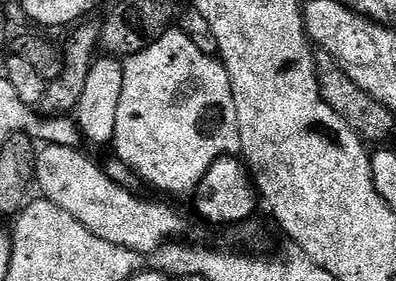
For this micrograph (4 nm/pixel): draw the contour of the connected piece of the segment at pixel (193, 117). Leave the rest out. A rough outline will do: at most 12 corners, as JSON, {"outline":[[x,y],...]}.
{"outline":[[168,29],[124,61],[118,160],[195,194],[239,154],[224,64]]}

